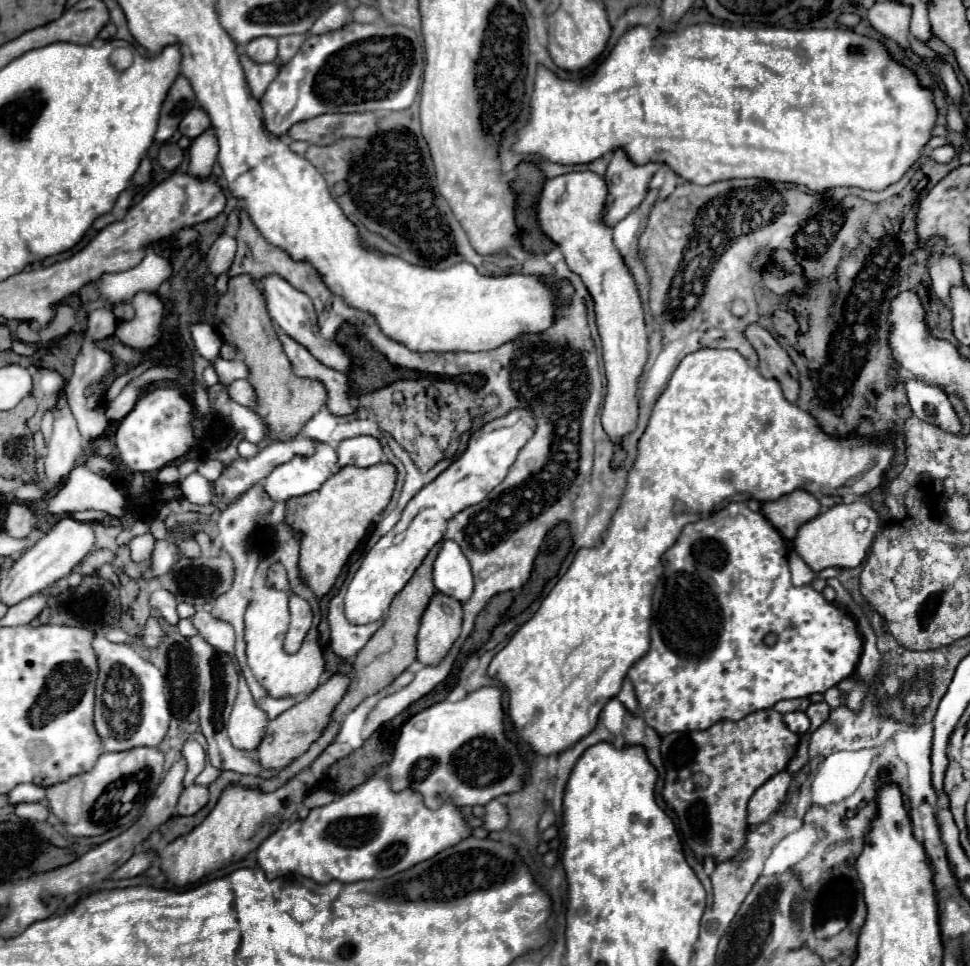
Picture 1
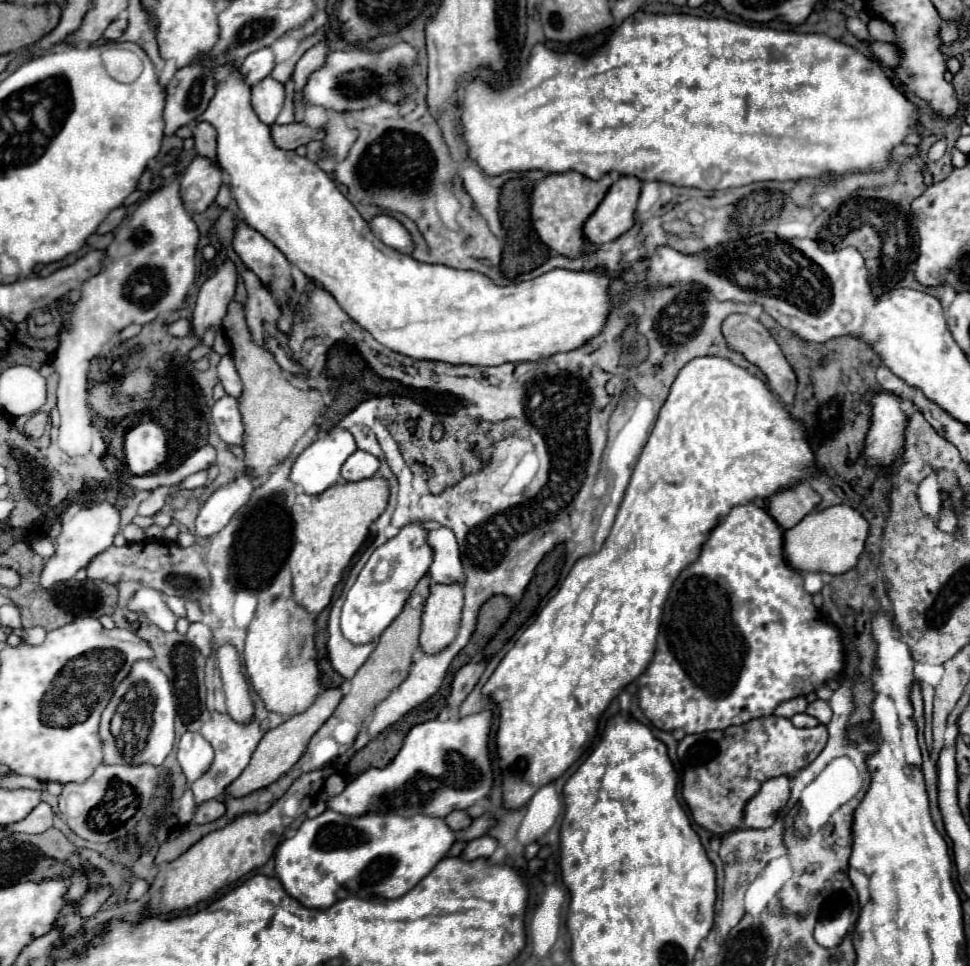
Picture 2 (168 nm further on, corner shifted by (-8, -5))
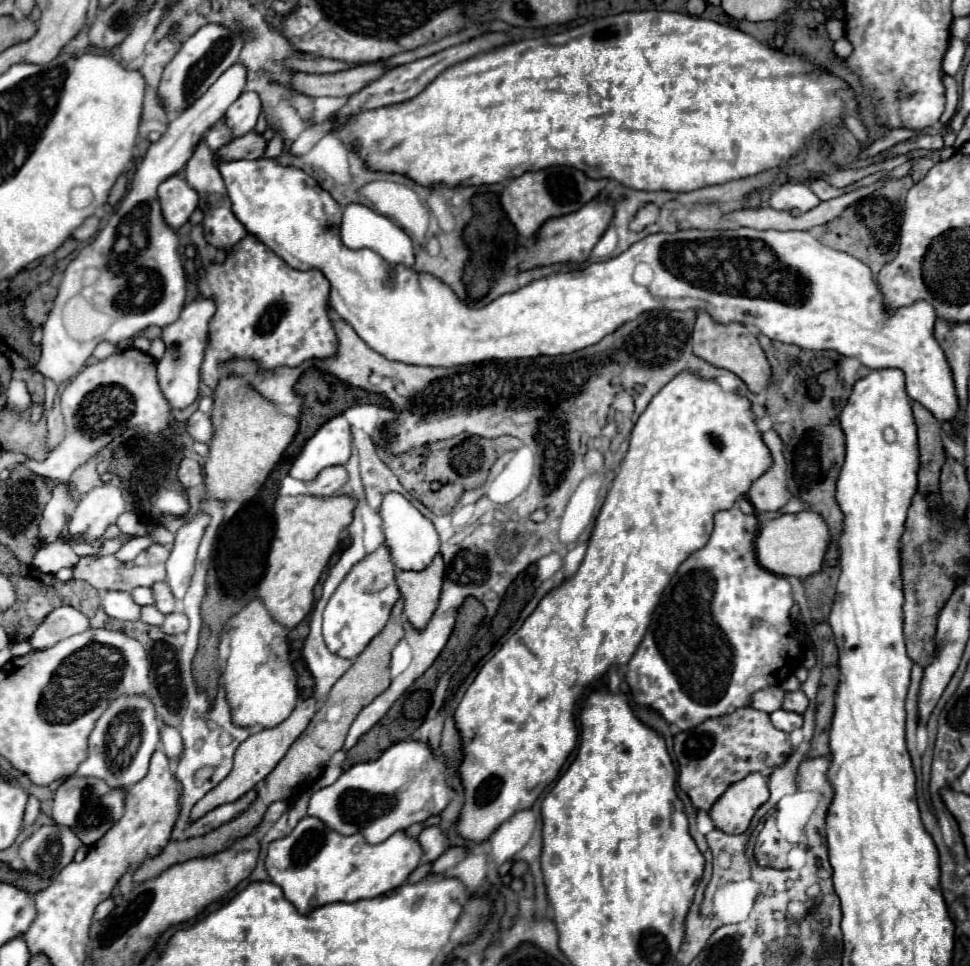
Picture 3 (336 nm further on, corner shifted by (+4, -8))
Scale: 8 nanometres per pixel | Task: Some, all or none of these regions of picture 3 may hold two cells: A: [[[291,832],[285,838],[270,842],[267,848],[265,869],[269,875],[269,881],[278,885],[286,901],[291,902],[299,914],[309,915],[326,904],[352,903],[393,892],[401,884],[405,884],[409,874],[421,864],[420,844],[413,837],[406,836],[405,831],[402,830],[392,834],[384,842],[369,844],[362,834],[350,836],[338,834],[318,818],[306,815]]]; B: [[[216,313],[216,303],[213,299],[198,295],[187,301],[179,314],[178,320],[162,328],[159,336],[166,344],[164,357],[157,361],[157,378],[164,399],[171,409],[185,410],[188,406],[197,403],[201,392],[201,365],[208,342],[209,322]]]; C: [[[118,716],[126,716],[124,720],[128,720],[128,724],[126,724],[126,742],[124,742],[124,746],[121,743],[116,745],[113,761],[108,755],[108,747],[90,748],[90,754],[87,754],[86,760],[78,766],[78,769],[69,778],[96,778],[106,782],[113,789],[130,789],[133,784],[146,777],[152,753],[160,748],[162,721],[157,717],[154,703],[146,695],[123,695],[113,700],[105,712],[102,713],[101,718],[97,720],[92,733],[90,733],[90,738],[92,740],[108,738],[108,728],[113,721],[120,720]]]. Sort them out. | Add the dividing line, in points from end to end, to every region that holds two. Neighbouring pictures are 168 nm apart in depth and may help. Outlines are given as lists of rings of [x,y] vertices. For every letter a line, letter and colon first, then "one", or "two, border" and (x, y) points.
A: one
B: one
C: one

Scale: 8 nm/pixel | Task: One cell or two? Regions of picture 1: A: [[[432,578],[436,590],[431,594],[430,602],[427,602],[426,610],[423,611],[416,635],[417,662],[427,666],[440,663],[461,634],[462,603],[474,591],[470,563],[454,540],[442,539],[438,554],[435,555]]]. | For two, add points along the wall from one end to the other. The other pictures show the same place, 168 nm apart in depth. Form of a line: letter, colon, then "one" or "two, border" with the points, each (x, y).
A: two, border (436, 590), (451, 595), (461, 603)

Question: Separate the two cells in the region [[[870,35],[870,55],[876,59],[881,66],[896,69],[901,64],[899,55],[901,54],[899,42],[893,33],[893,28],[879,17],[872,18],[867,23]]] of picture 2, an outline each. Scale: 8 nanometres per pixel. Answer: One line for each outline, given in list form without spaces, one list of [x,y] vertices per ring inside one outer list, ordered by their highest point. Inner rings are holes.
[[[874,17],[869,23],[867,23],[867,26],[870,35],[870,42],[881,41],[899,46],[895,33],[893,33],[893,28],[883,19]]]
[[[873,41],[868,45],[871,47],[869,54],[881,63],[881,66],[883,65],[894,70],[901,64],[899,61],[900,46],[881,41]]]

